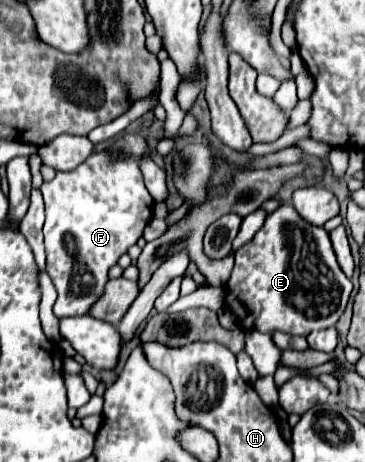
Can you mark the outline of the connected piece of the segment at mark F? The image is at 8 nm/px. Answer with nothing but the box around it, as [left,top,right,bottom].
[40,150,153,318]

